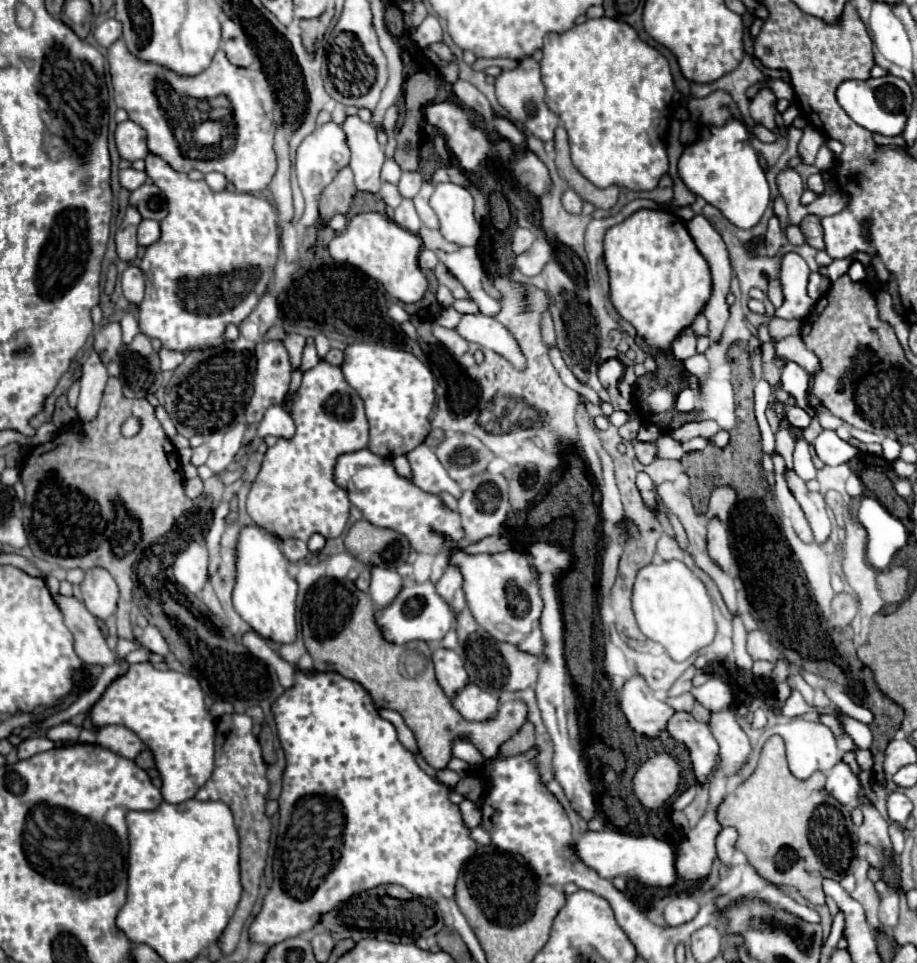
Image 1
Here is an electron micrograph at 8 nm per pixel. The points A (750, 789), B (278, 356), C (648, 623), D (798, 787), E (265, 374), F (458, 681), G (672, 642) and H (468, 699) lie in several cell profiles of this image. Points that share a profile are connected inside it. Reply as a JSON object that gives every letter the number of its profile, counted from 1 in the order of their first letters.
{"A":1,"B":2,"C":3,"D":1,"E":2,"F":4,"G":3,"H":5}

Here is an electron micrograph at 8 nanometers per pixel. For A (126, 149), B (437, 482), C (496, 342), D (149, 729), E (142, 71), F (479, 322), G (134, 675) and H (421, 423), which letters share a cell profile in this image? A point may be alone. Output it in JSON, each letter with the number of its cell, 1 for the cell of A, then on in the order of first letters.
{"A":1,"B":2,"C":3,"D":4,"E":5,"F":3,"G":4,"H":6}

